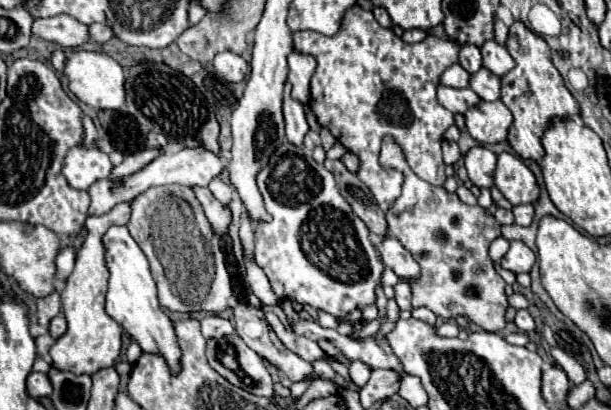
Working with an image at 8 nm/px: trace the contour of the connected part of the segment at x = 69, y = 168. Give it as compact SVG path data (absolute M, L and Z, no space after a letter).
M73 147L63 159L63 177L73 189L87 189L95 179L109 177L113 165L105 153L99 149L79 149Z

